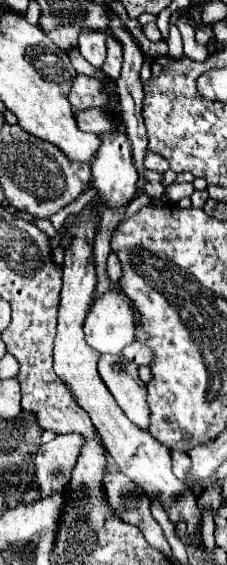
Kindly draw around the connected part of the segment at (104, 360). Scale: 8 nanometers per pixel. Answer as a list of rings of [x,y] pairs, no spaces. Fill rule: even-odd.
[[[101,355],[99,375],[125,415],[137,427],[149,431],[147,385],[139,379],[139,367],[121,355]]]

